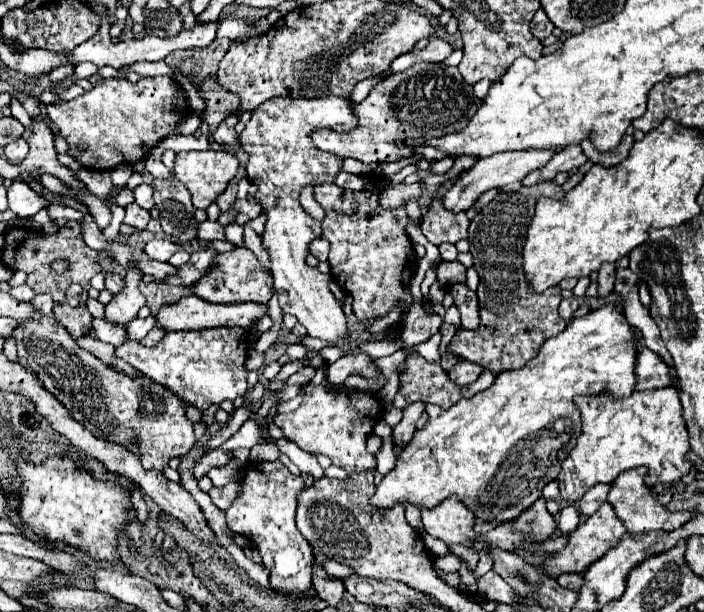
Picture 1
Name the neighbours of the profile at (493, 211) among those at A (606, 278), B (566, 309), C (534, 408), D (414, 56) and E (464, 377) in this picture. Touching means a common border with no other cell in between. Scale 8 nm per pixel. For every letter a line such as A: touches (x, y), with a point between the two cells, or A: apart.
A: apart
B: touches (559, 312)
C: touches (535, 355)
D: apart
E: touches (474, 362)

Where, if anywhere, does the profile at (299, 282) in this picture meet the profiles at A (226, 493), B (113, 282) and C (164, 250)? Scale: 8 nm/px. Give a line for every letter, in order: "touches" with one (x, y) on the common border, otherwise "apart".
A: apart
B: apart
C: apart

